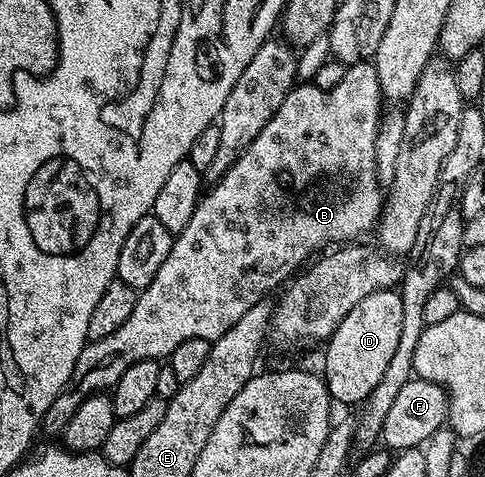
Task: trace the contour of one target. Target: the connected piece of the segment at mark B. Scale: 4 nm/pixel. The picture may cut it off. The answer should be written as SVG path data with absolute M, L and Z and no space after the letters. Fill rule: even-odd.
M373 61L347 65L344 80L340 80L340 84L336 84L336 88L331 90L322 90L313 84L295 85L284 100L284 104L280 104L276 116L272 116L272 120L268 120L268 124L264 124L264 132L260 132L260 136L256 136L256 140L252 140L252 144L248 144L248 152L244 152L244 156L240 156L240 160L236 160L236 164L232 164L232 168L228 168L224 177L213 183L208 192L203 193L199 198L196 212L192 212L192 221L188 223L188 228L184 228L184 232L180 232L175 237L172 248L168 252L168 260L164 260L164 264L160 264L160 272L156 272L152 284L148 284L148 288L144 288L139 293L136 308L132 308L132 316L128 316L128 320L124 320L124 324L120 324L120 328L116 328L116 332L112 332L112 336L104 336L104 340L95 342L87 341L86 347L80 352L80 360L76 360L76 368L72 368L72 376L68 380L68 384L60 392L60 396L56 400L52 400L52 408L48 408L44 419L44 430L54 436L61 435L68 420L72 420L72 412L76 412L76 408L80 408L83 400L92 393L109 391L118 383L120 376L124 376L124 372L128 372L128 368L132 368L132 364L140 364L140 360L145 358L169 359L170 353L176 348L180 348L180 344L184 344L184 340L199 338L214 342L220 336L224 336L224 332L228 332L228 328L232 328L232 324L236 324L236 320L240 320L240 316L244 316L244 312L248 312L248 308L252 308L252 304L263 301L270 296L266 294L272 293L271 295L273 295L279 287L289 283L319 252L325 251L331 244L353 243L355 240L361 239L358 237L368 233L369 230L371 233L378 225L378 217L382 215L384 201L384 186L383 183L382 186L378 183L378 121L382 118L382 106L384 107L384 99Z

